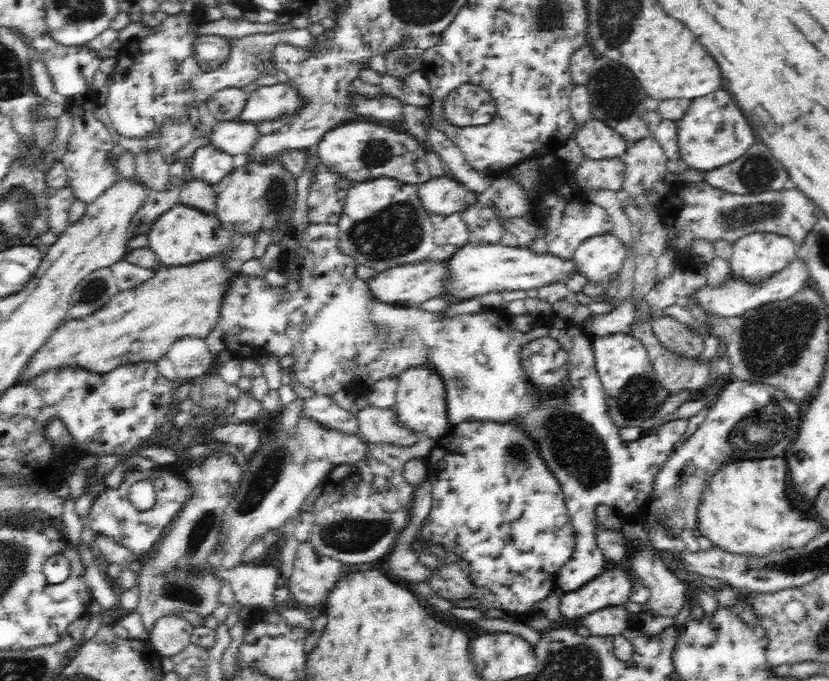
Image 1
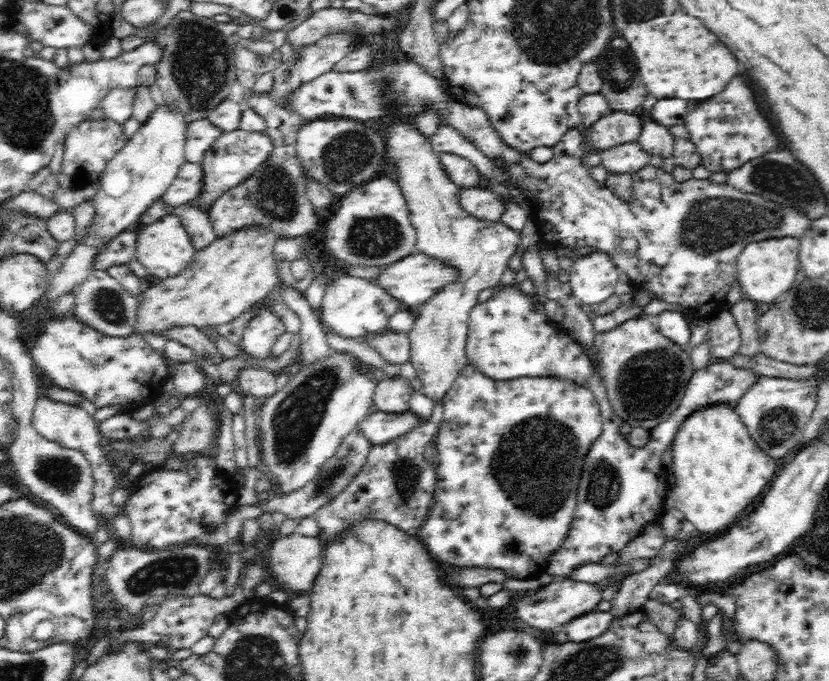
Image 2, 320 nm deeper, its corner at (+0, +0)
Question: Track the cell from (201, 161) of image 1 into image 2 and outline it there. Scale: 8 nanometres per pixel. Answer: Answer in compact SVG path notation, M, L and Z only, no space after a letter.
M184 161L174 182L167 188L163 202L174 206L186 205L198 200L204 190L204 167L201 162Z

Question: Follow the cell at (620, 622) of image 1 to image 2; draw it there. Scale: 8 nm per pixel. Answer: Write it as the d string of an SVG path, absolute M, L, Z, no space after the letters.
M591 611L589 614L572 620L568 625L560 628L560 630L564 630L568 634L568 640L572 642L584 642L585 640L602 636L610 628L610 624L615 619L615 615L610 611Z

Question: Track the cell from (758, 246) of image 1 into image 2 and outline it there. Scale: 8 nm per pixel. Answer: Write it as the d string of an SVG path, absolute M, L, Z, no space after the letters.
M778 237L747 244L737 258L737 280L744 295L755 302L774 303L792 288L799 271L799 239Z

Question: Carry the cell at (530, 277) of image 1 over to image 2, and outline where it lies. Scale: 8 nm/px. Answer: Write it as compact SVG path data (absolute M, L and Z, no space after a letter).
M416 252L394 264L386 265L386 270L375 280L378 284L382 284L382 287L386 287L388 293L392 293L406 308L414 310L426 304L432 296L442 292L446 286L458 282L460 269L446 259Z

